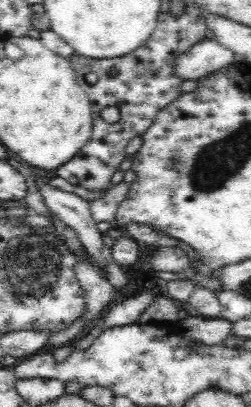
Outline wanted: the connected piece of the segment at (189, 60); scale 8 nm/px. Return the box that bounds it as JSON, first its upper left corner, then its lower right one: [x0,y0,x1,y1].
[175,40,235,81]

